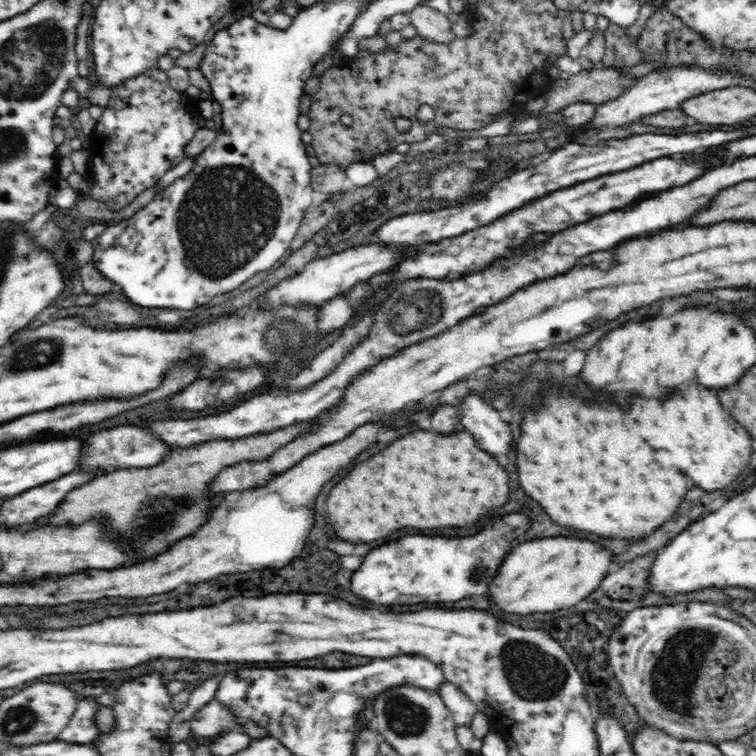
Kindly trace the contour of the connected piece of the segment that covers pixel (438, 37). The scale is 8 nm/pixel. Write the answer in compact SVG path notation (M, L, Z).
M426 5L417 6L410 11L410 23L422 39L438 44L450 44L456 35L452 31L452 22L441 12Z

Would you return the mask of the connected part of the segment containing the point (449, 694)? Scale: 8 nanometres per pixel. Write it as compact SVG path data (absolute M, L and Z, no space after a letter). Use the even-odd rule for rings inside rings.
M447 680L438 688L437 692L448 710L450 710L457 726L471 726L474 715L479 711L474 702L455 684Z

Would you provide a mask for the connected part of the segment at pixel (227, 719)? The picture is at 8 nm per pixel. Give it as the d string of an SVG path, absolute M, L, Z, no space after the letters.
M218 699L209 700L202 708L194 712L190 728L200 736L212 737L216 734L227 733L238 729L240 717L234 715L232 709L228 709Z

